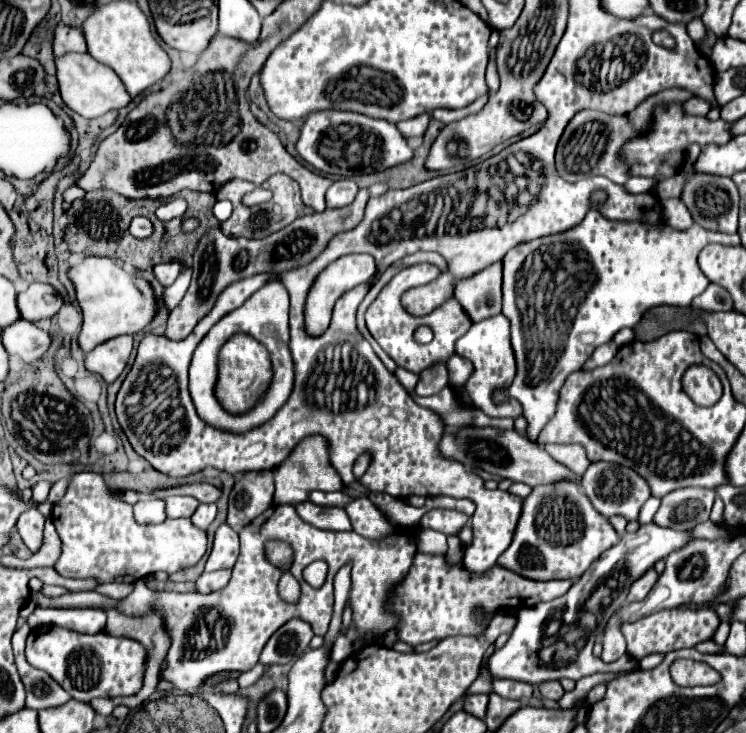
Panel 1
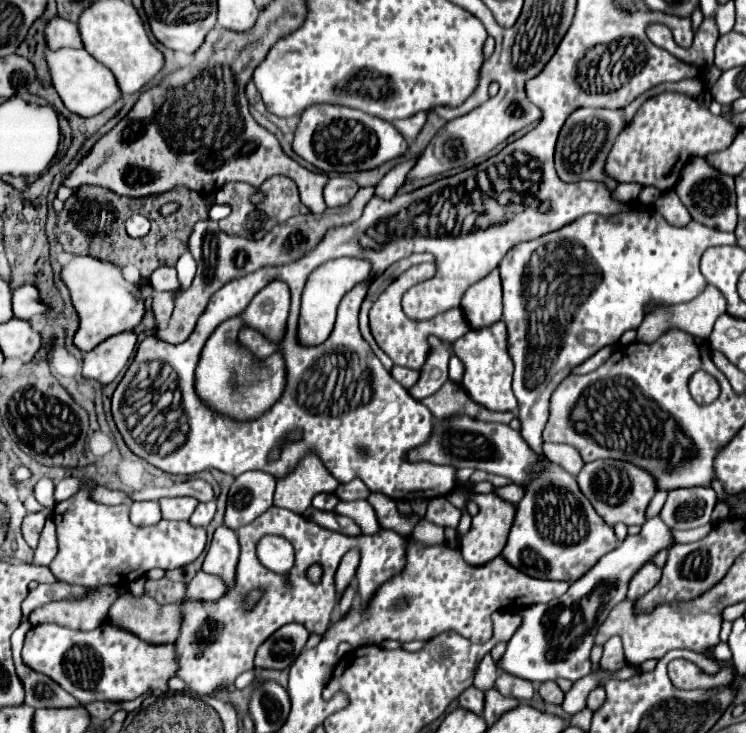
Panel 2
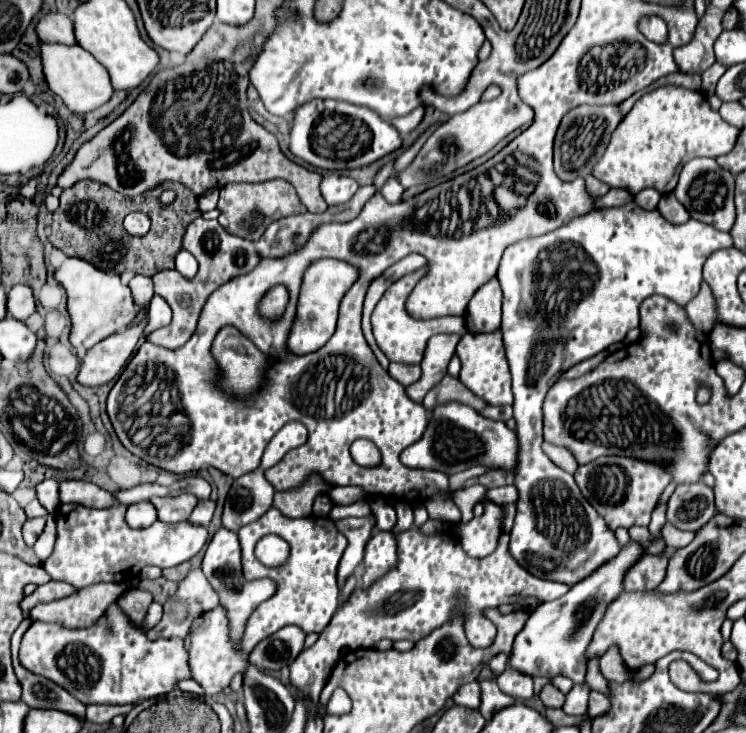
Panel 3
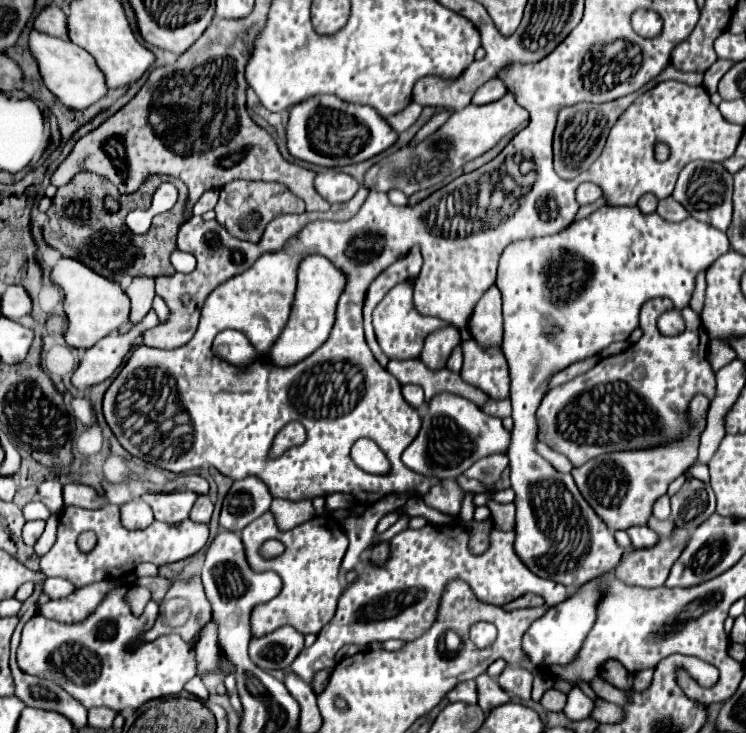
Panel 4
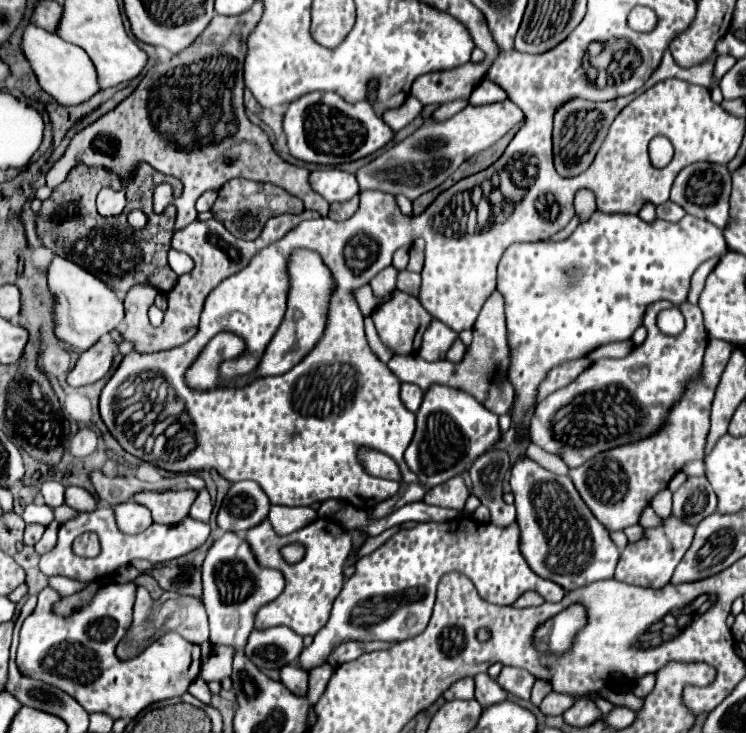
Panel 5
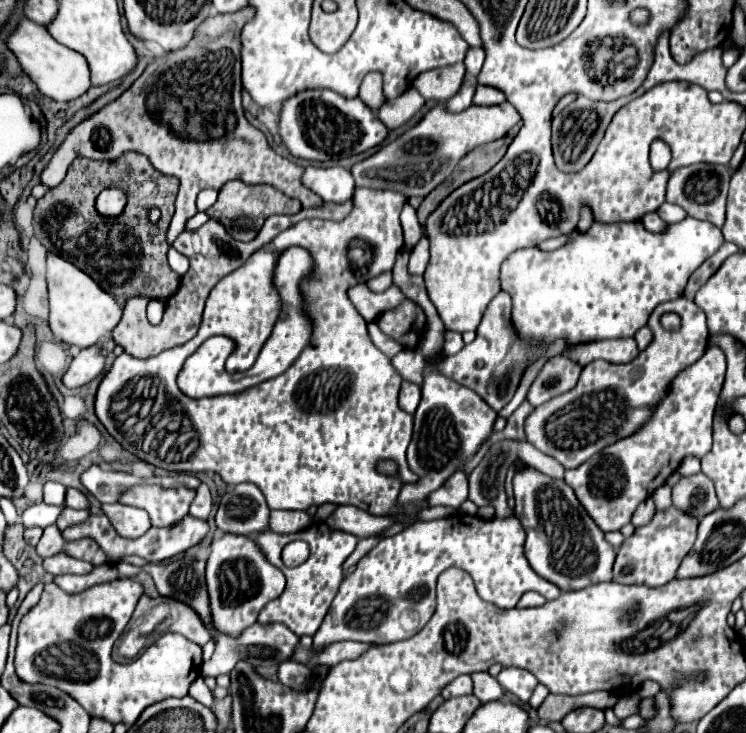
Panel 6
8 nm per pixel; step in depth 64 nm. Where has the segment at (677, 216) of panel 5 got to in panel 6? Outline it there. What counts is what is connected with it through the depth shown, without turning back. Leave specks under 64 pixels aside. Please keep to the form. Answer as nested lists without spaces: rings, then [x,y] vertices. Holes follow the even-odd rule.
[[[670,202],[662,204],[656,212],[658,212],[658,216],[660,216],[666,224],[674,224],[674,222],[678,222],[678,220],[682,220],[682,218],[686,216],[686,212],[684,212],[680,206],[674,206],[674,204],[670,204]]]

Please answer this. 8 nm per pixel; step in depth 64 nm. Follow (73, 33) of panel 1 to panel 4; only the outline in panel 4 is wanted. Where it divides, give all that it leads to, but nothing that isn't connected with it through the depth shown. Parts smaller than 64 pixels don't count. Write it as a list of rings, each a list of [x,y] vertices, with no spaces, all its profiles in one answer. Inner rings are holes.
[[[48,6],[44,8],[36,20],[34,20],[34,28],[38,32],[44,32],[48,36],[58,36],[62,40],[68,40],[66,36],[66,26],[68,26],[68,18],[64,12],[60,12],[58,6]]]

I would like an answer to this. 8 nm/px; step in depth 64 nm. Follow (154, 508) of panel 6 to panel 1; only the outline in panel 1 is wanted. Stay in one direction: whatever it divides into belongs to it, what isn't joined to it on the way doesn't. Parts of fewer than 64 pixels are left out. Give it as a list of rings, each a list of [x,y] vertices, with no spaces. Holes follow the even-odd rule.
[[[170,496],[166,498],[168,518],[190,518],[200,502],[192,496]]]

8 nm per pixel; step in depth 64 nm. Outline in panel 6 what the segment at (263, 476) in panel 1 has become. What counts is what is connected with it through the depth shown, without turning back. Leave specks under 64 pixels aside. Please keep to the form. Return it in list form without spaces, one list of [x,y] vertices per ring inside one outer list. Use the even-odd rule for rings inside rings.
[[[254,484],[228,486],[216,512],[218,528],[232,534],[254,534],[268,528],[270,508]]]

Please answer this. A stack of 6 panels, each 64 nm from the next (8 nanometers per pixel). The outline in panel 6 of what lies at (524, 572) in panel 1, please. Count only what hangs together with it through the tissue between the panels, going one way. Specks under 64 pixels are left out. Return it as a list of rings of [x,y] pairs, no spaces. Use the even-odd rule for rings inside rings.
[[[686,216],[678,224],[668,224],[662,232],[648,232],[640,220],[600,224],[592,222],[586,232],[576,232],[576,238],[558,250],[546,252],[538,246],[514,250],[500,268],[502,290],[512,296],[512,326],[528,348],[526,368],[548,356],[550,346],[562,338],[564,350],[570,352],[578,344],[610,338],[630,338],[646,326],[648,312],[660,302],[676,300],[684,294],[690,274],[724,244],[720,228],[704,220]],[[524,466],[516,470],[512,486],[516,498],[514,514],[526,532],[524,554],[538,576],[548,578],[562,592],[612,580],[616,550],[606,542],[604,532],[596,528],[596,522],[584,512],[584,506],[564,480],[554,480],[532,466]]]

